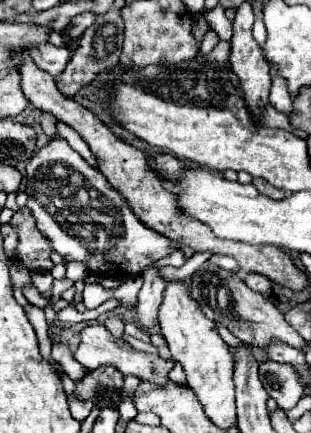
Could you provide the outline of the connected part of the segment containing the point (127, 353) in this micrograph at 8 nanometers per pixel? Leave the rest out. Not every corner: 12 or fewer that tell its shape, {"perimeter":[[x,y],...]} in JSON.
{"perimeter":[[105,325],[79,331],[79,363],[113,365],[163,385],[173,363],[113,337]]}

